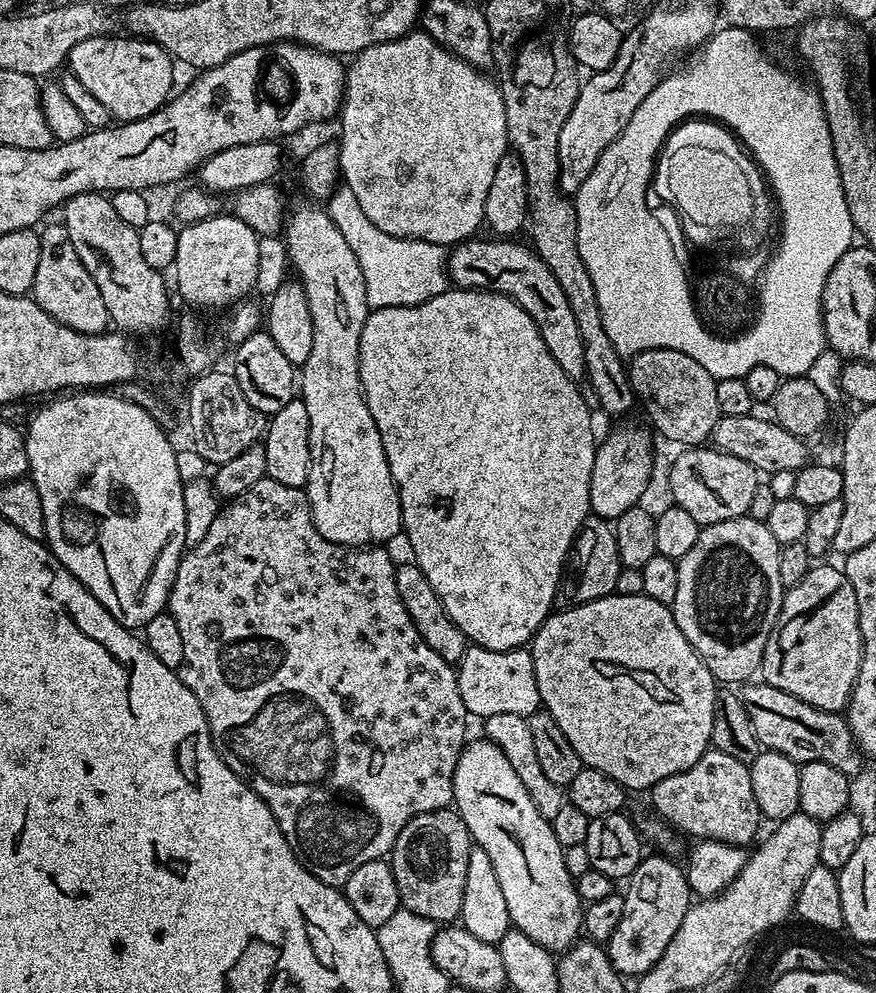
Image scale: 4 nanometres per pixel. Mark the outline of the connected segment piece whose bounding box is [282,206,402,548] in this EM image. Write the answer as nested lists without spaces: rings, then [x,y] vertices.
[[[312,206],[316,208],[296,208],[291,209],[290,215],[287,217],[286,223],[282,229],[282,239],[287,245],[288,259],[291,267],[296,267],[295,275],[298,277],[300,284],[304,287],[304,293],[306,294],[306,302],[308,303],[308,309],[310,310],[310,322],[314,322],[314,347],[310,349],[310,358],[306,358],[306,362],[302,366],[302,371],[298,376],[298,392],[302,397],[304,405],[306,406],[306,414],[310,414],[310,458],[312,459],[312,465],[310,466],[310,474],[308,475],[308,482],[306,485],[306,491],[308,493],[308,504],[312,507],[312,517],[314,518],[314,526],[318,530],[318,534],[322,534],[322,538],[326,538],[330,542],[335,544],[347,544],[349,548],[363,548],[365,546],[384,546],[392,540],[395,536],[399,537],[402,532],[402,510],[400,509],[400,495],[396,489],[396,483],[394,478],[390,474],[390,466],[386,462],[386,450],[382,450],[382,434],[378,434],[378,426],[374,426],[374,418],[370,418],[370,406],[366,406],[366,398],[364,397],[364,391],[360,385],[360,339],[362,338],[362,326],[366,326],[366,318],[369,314],[368,303],[366,302],[366,282],[362,282],[362,266],[358,266],[358,258],[354,258],[354,250],[350,250],[350,245],[346,243],[346,238],[342,238],[341,232],[338,230],[338,226],[334,226],[334,222],[328,216],[327,211],[320,206]]]

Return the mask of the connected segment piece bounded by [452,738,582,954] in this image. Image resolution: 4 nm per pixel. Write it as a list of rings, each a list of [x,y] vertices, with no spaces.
[[[487,738],[479,739],[469,739],[465,743],[458,766],[454,768],[452,799],[455,811],[459,812],[462,822],[466,822],[473,845],[486,850],[494,865],[494,874],[498,874],[498,883],[502,886],[502,898],[506,898],[506,906],[510,910],[512,928],[526,934],[526,938],[546,951],[563,954],[577,943],[582,932],[582,901],[576,893],[574,877],[566,870],[565,848],[558,838],[554,838],[551,823],[538,814],[538,806],[534,806],[530,794],[526,794],[526,786],[522,786],[522,778],[518,778],[506,754],[502,754],[502,750],[498,750],[498,746],[491,744]]]

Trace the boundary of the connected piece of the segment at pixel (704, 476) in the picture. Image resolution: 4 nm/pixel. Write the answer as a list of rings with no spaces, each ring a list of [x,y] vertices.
[[[688,446],[670,472],[675,507],[686,510],[701,526],[747,516],[758,473],[750,462],[711,446]]]

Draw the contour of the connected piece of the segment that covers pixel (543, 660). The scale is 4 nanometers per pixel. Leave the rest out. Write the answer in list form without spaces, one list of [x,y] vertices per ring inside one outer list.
[[[613,594],[585,604],[564,606],[561,612],[553,611],[545,618],[542,626],[530,641],[530,651],[534,662],[534,678],[538,682],[538,694],[543,711],[550,713],[554,722],[558,722],[562,734],[566,734],[570,746],[574,746],[583,767],[602,770],[602,774],[610,774],[610,778],[614,778],[614,782],[618,782],[626,790],[632,790],[632,788],[648,790],[653,784],[662,782],[662,778],[670,778],[670,774],[690,770],[690,766],[694,766],[694,762],[698,762],[698,758],[702,758],[702,754],[709,751],[714,730],[718,685],[716,679],[710,674],[710,670],[706,670],[706,662],[702,662],[694,646],[686,642],[686,634],[678,630],[678,622],[674,622],[669,605],[654,602],[654,598],[643,594],[638,596]]]

